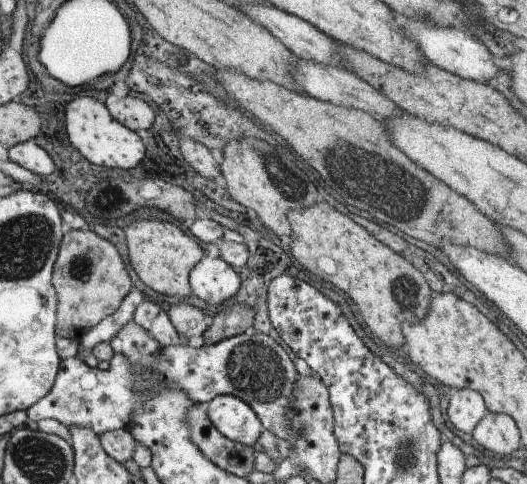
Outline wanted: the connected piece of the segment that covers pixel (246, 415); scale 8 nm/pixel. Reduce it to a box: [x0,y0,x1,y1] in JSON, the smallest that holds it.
[205,394,263,445]

